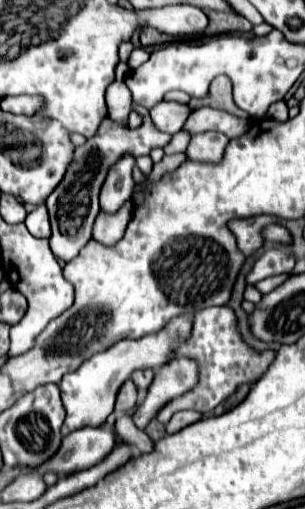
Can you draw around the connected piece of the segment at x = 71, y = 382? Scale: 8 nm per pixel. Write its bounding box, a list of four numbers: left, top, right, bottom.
[59,316,191,434]

